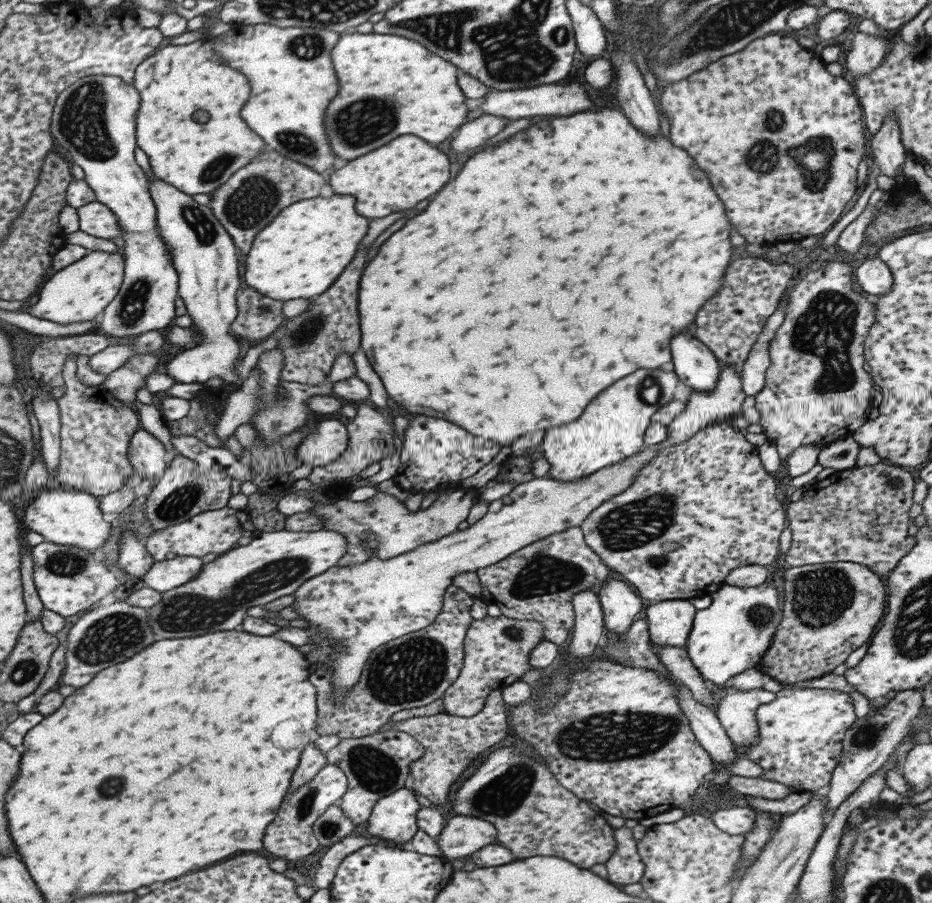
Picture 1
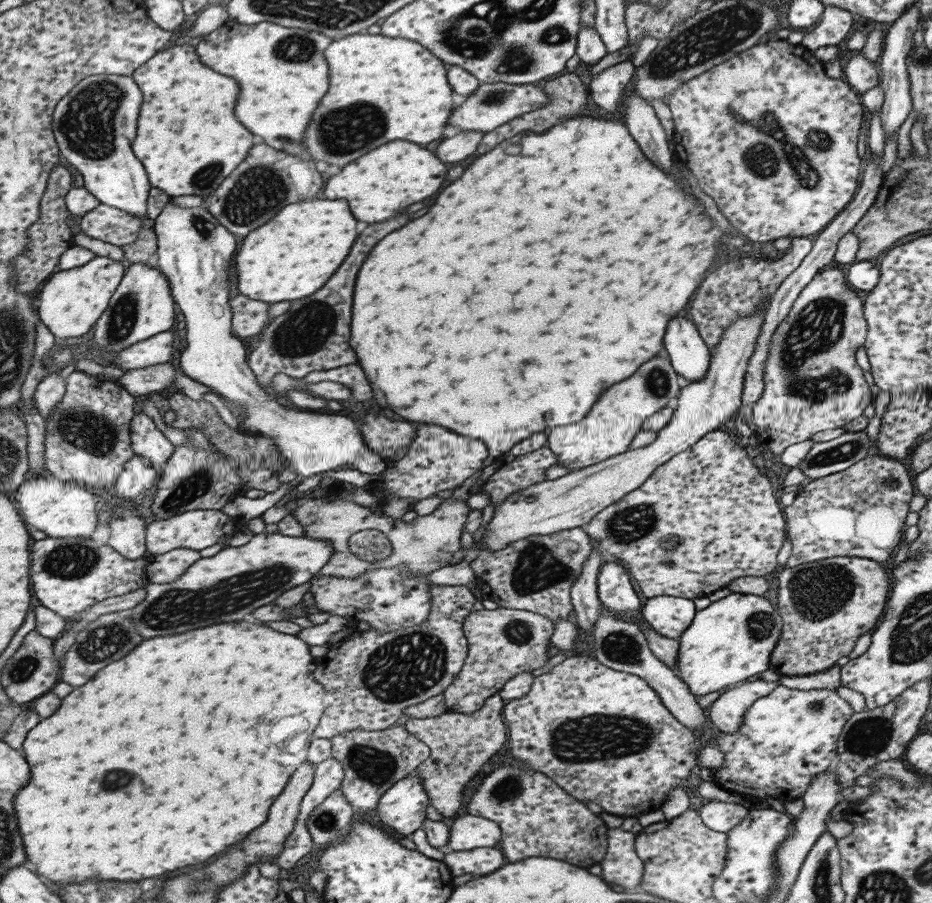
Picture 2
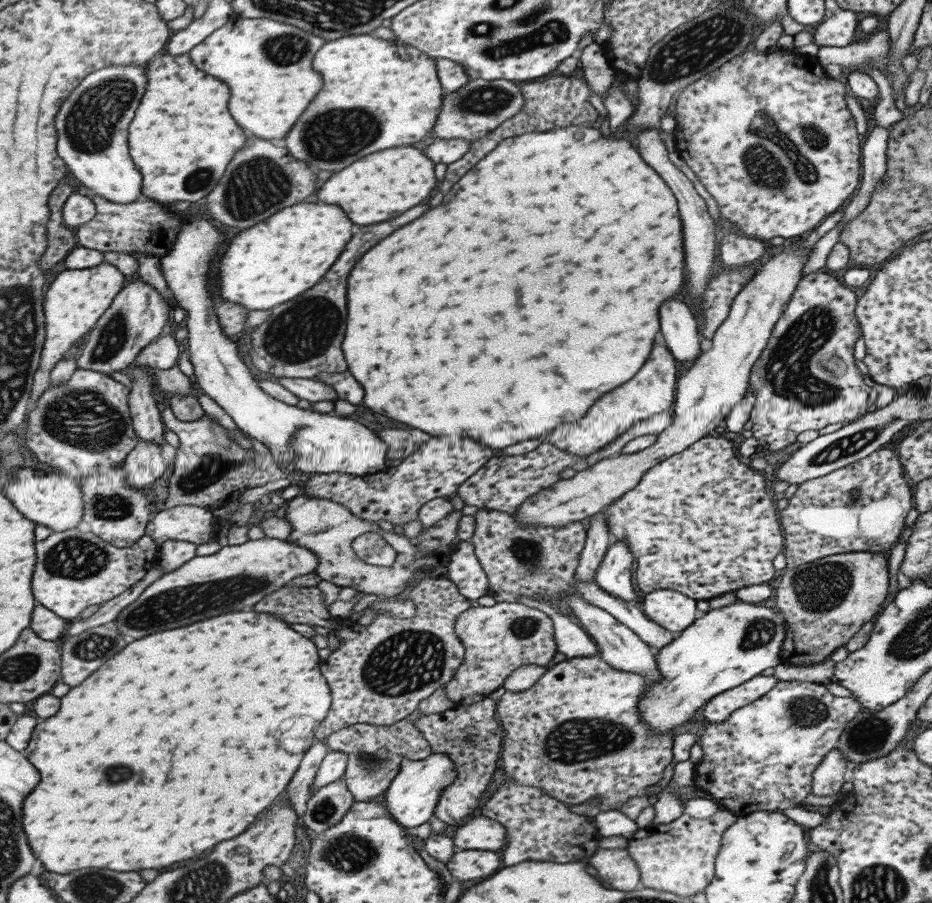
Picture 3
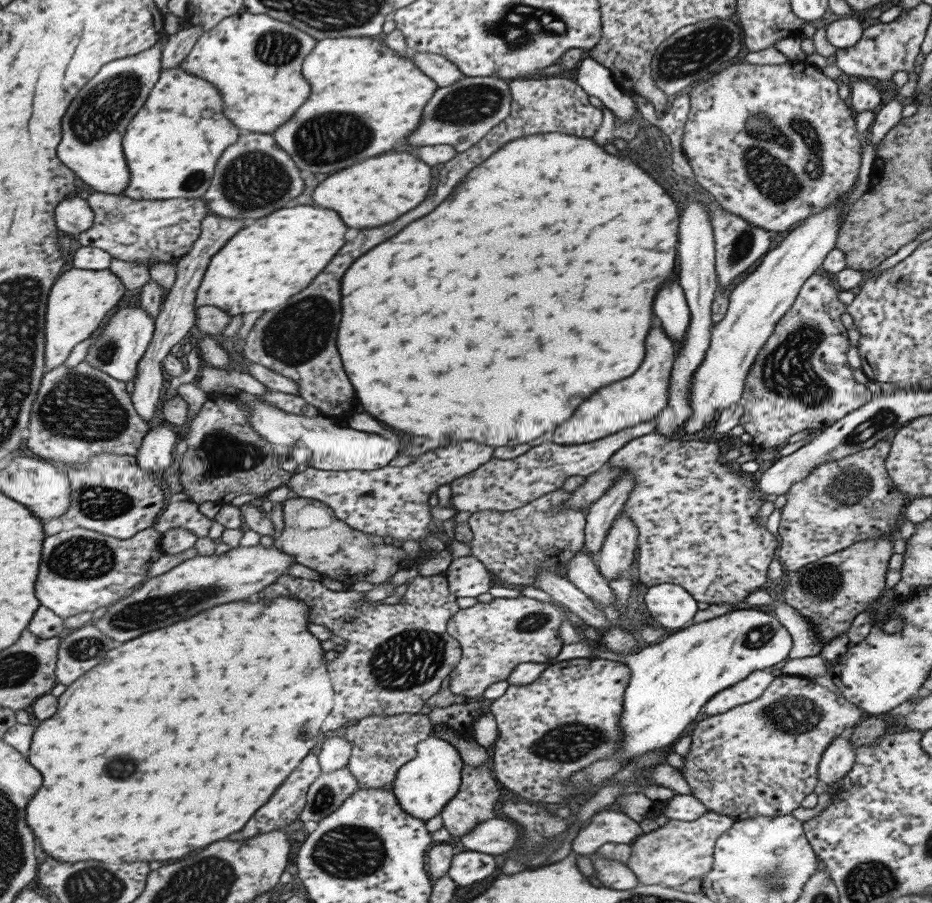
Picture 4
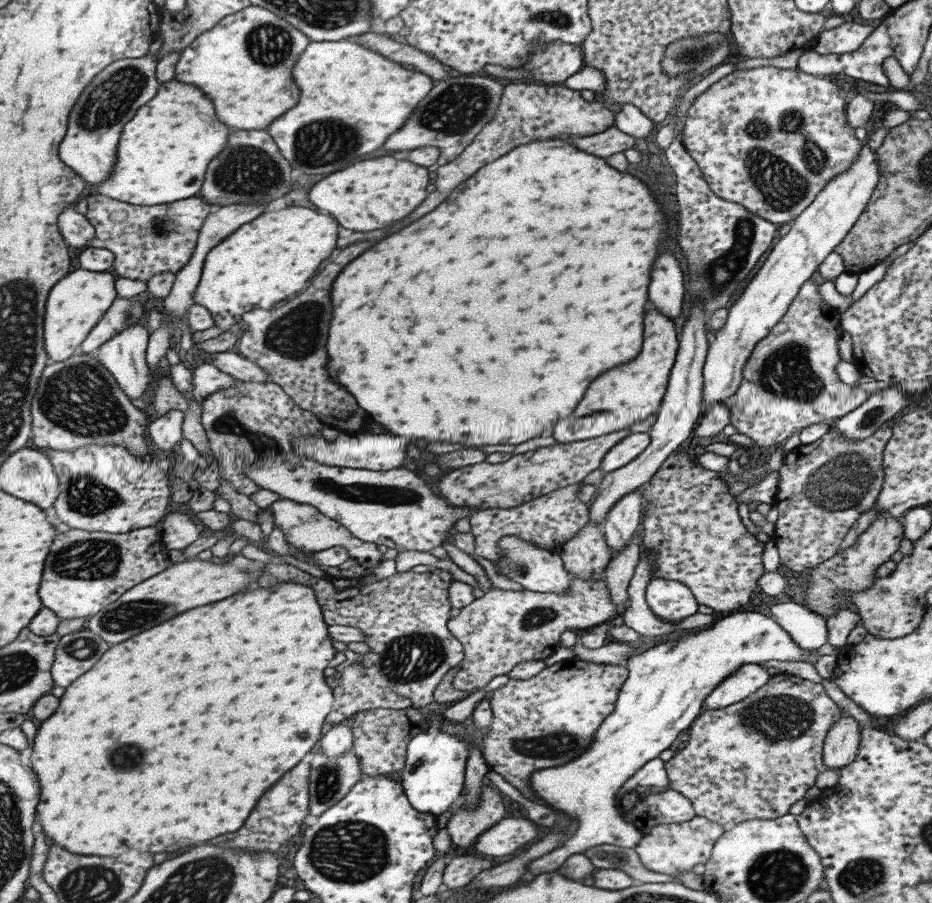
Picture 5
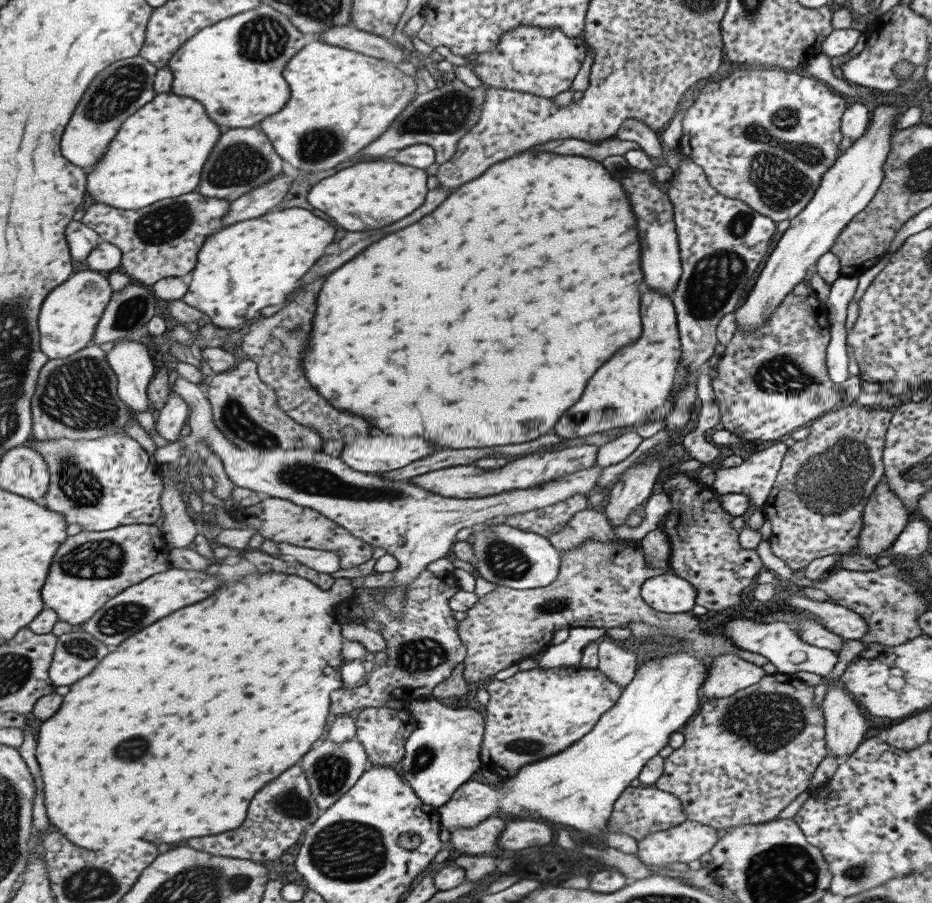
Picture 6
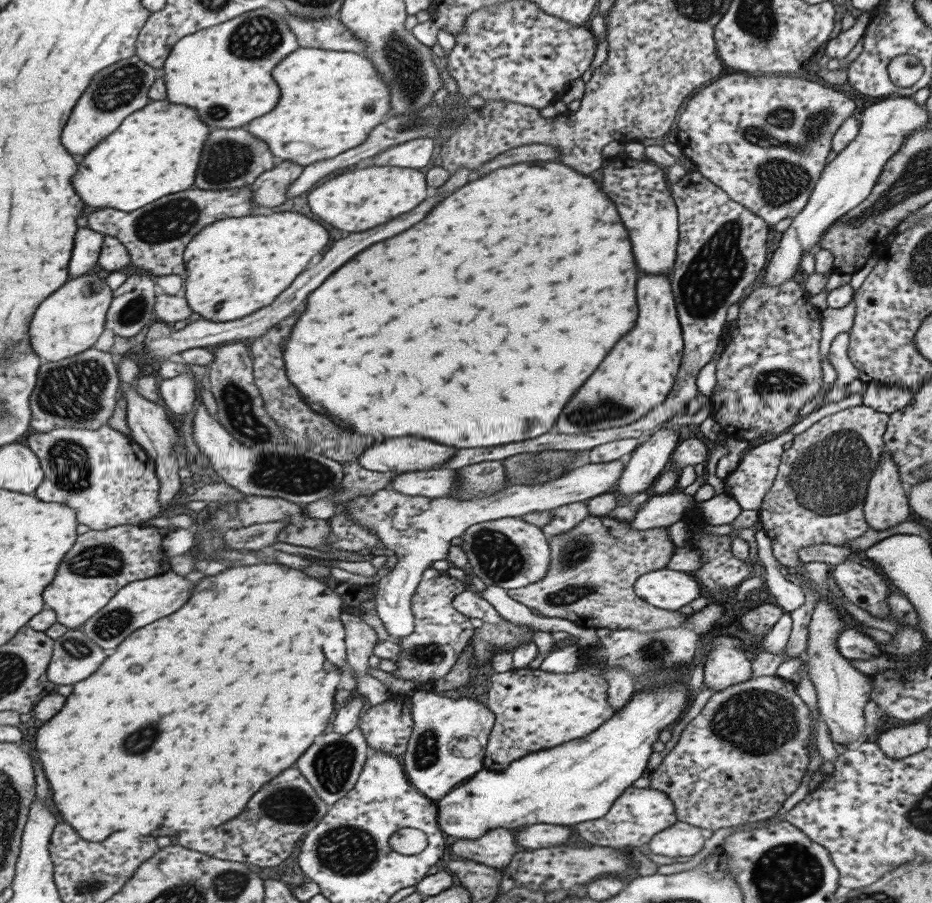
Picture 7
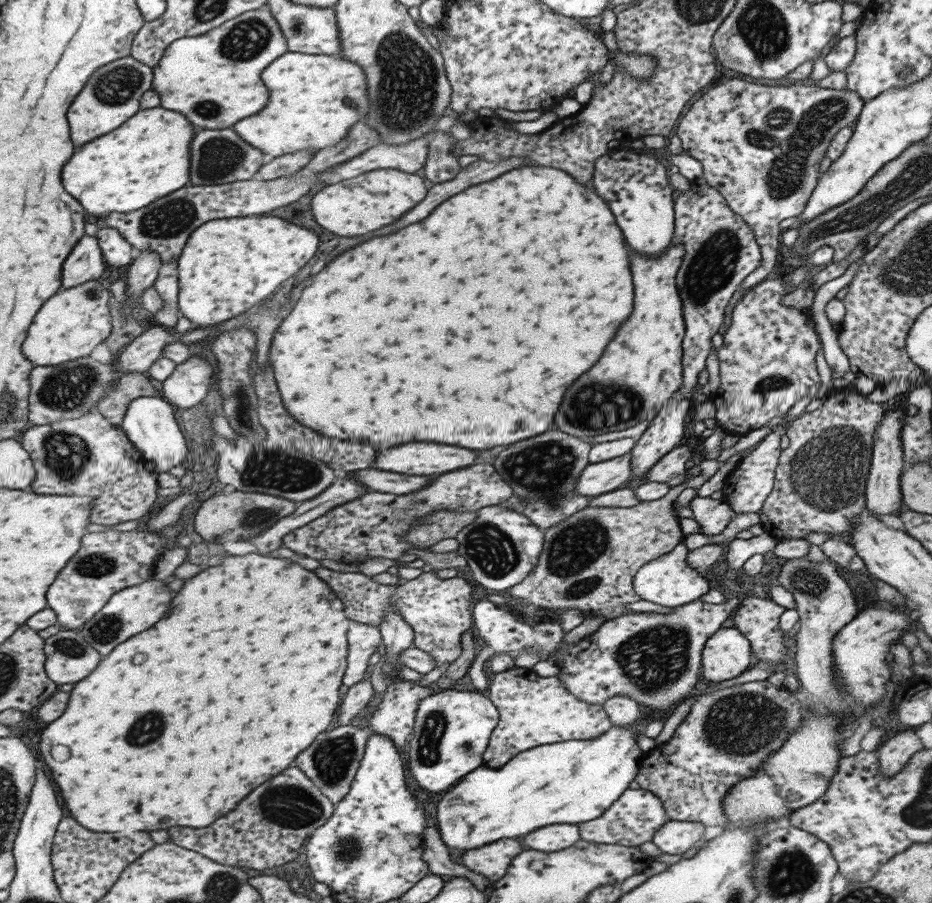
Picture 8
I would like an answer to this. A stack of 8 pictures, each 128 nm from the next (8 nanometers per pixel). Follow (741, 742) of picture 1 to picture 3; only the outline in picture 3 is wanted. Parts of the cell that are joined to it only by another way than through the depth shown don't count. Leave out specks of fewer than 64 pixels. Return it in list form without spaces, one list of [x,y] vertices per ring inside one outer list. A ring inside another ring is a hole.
[[[757,675],[735,688],[724,690],[706,701],[702,707],[702,716],[709,723],[723,722],[733,710],[757,700],[771,690],[776,681],[773,675]]]

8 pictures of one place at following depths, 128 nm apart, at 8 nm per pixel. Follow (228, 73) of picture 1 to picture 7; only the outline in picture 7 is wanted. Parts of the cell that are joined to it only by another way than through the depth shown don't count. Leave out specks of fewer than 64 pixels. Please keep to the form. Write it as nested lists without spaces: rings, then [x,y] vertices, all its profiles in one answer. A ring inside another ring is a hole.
[[[166,98],[163,100],[151,100],[143,108],[129,114],[113,134],[101,140],[93,146],[85,160],[77,164],[77,174],[73,174],[70,183],[77,196],[91,208],[111,208],[123,212],[140,209],[165,194],[173,194],[179,190],[187,190],[193,184],[195,166],[199,162],[199,152],[203,146],[203,140],[207,138],[207,126],[189,110],[187,106],[171,104]]]

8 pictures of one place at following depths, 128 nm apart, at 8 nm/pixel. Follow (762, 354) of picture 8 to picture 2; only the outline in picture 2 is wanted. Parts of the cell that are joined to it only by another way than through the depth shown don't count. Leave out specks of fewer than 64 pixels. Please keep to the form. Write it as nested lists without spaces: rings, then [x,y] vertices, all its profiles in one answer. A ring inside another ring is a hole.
[[[829,268],[829,270],[823,270],[819,272],[802,290],[799,292],[797,298],[790,306],[788,313],[785,315],[785,320],[779,324],[775,330],[775,334],[771,336],[769,344],[767,345],[767,356],[762,368],[762,381],[764,384],[761,397],[749,406],[752,412],[751,421],[755,424],[755,431],[752,434],[755,436],[759,445],[765,446],[765,450],[769,450],[772,454],[781,454],[784,448],[787,448],[790,444],[796,442],[806,441],[815,432],[821,432],[821,430],[831,430],[831,428],[839,428],[844,424],[847,424],[853,418],[857,418],[863,408],[873,402],[873,397],[869,391],[869,385],[865,383],[863,379],[863,371],[855,363],[855,351],[859,346],[863,346],[866,338],[867,323],[863,319],[861,300],[857,298],[855,292],[852,292],[845,285],[845,278],[843,274],[837,268]]]

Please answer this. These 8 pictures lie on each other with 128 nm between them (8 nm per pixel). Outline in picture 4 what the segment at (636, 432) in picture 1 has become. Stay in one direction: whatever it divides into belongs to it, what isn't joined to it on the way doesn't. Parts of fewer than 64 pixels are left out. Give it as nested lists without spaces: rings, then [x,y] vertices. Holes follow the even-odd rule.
[[[653,326],[645,338],[644,354],[645,356],[637,370],[634,370],[634,374],[599,388],[595,394],[591,394],[591,398],[583,400],[577,406],[569,420],[563,422],[563,424],[573,424],[573,430],[569,430],[569,434],[552,432],[547,438],[558,445],[580,445],[599,440],[641,422],[649,422],[657,416],[667,402],[668,378],[675,358],[673,341],[665,336],[665,332],[659,326]]]

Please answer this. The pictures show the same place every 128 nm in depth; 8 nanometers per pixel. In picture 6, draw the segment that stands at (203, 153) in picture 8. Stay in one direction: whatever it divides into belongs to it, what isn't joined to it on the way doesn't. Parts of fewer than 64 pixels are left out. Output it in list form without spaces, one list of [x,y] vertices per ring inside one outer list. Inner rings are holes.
[[[232,128],[219,136],[213,154],[205,160],[197,192],[206,197],[235,200],[281,173],[281,161],[270,140],[258,128]]]

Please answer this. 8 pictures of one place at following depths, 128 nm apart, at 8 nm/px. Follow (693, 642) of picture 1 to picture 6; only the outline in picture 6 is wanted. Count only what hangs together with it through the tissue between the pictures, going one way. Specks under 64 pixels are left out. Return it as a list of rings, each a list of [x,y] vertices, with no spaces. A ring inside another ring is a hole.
[[[737,617],[737,620],[725,622],[723,630],[721,635],[727,637],[735,648],[747,650],[753,654],[761,654],[773,664],[779,674],[793,674],[801,670],[801,672],[813,672],[823,678],[837,662],[837,654],[832,650],[805,644],[789,625],[782,621],[763,623],[745,617]],[[678,652],[661,658],[651,658],[635,671],[630,681],[622,682],[620,697],[616,703],[604,712],[595,726],[573,742],[569,748],[561,753],[553,754],[549,758],[525,764],[517,770],[513,778],[501,779],[497,783],[484,784],[475,780],[465,781],[451,795],[451,800],[443,806],[436,808],[440,824],[448,830],[477,826],[481,820],[489,818],[495,812],[511,814],[511,816],[527,816],[535,812],[535,816],[561,822],[563,826],[572,826],[584,834],[601,834],[608,846],[617,848],[623,854],[636,854],[636,840],[622,832],[606,830],[606,820],[613,810],[613,804],[619,798],[621,791],[629,784],[636,784],[639,772],[651,757],[668,744],[669,734],[678,730],[695,714],[699,706],[699,695],[702,682],[708,673],[708,664],[712,661],[710,656],[705,659],[697,658],[692,654]]]

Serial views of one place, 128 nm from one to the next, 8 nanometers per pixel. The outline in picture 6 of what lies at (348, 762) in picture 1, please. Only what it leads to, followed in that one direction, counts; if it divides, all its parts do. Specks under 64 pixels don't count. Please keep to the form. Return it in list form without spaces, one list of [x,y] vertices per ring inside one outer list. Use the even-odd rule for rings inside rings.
[[[384,706],[367,707],[355,712],[353,719],[356,726],[354,739],[363,748],[371,765],[390,768],[392,764],[401,761],[404,754],[404,743],[416,726],[416,721],[409,710],[406,708],[397,710]]]

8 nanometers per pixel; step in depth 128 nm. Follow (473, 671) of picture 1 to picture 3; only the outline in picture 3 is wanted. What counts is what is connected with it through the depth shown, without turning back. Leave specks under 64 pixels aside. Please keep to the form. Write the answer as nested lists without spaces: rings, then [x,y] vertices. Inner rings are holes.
[[[517,600],[513,602],[496,602],[493,606],[469,607],[454,620],[454,633],[464,646],[464,657],[454,670],[453,676],[444,684],[443,692],[456,705],[479,702],[499,686],[505,677],[521,665],[545,666],[556,653],[556,644],[552,639],[554,630],[548,614],[536,608],[530,608]]]

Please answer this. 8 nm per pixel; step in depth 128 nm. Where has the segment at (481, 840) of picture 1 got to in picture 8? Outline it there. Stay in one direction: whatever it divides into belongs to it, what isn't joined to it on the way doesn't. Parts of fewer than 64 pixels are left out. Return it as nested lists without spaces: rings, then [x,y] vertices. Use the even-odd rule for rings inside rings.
[[[565,823],[537,828],[525,834],[525,838],[521,838],[521,844],[541,852],[553,852],[553,850],[563,850],[579,839],[578,826]]]

